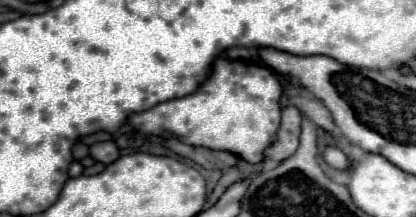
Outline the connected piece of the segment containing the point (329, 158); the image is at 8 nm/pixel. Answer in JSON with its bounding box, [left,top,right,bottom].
[323,145,349,169]

